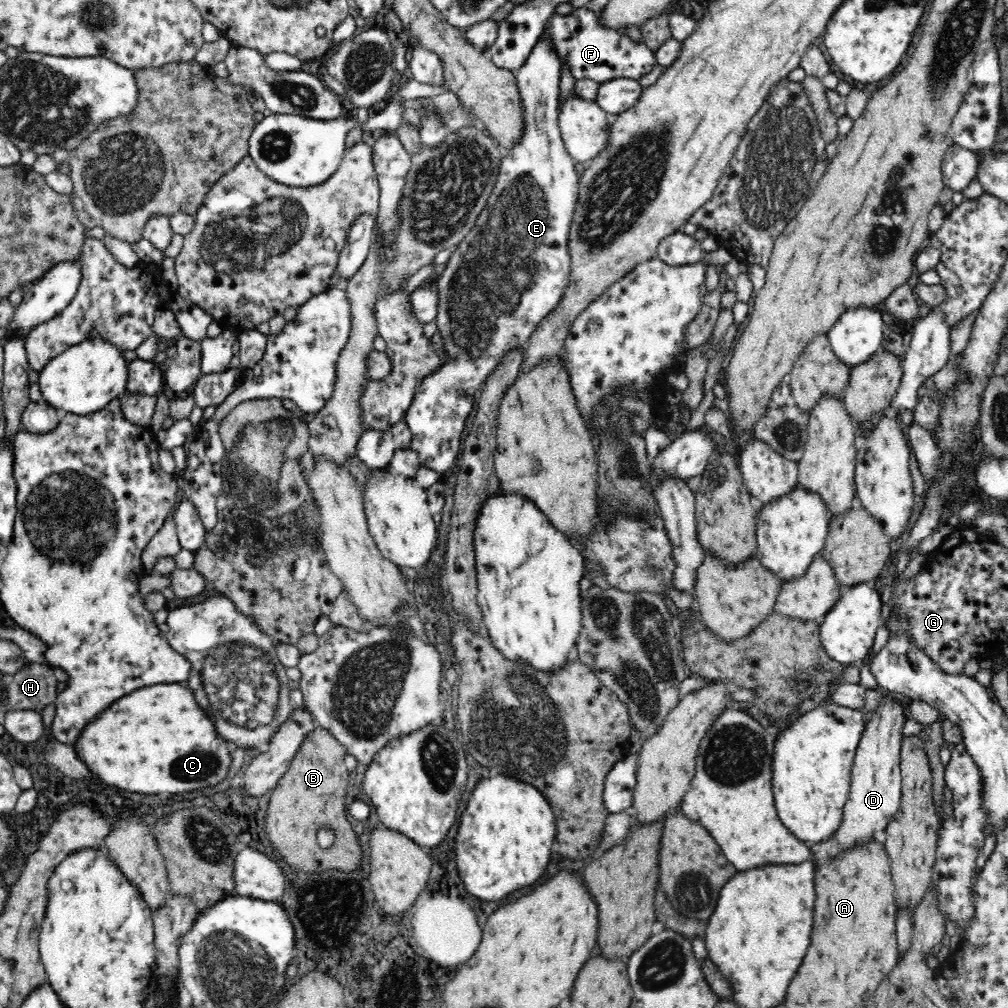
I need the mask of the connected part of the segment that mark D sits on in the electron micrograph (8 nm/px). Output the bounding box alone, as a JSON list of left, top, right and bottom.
[810,688,906,861]

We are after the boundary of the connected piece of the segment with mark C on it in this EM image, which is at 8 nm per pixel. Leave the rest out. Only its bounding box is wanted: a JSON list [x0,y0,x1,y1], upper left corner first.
[73,683,230,795]

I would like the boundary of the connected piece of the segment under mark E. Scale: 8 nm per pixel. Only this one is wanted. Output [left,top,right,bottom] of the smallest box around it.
[403,36,578,475]

